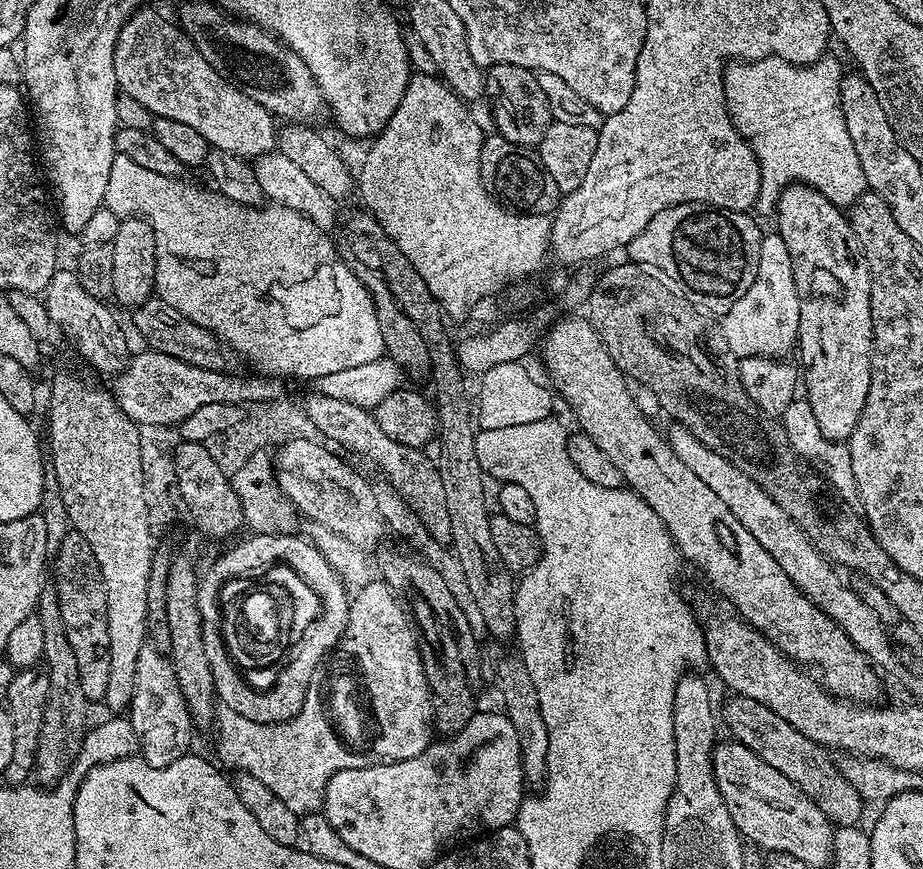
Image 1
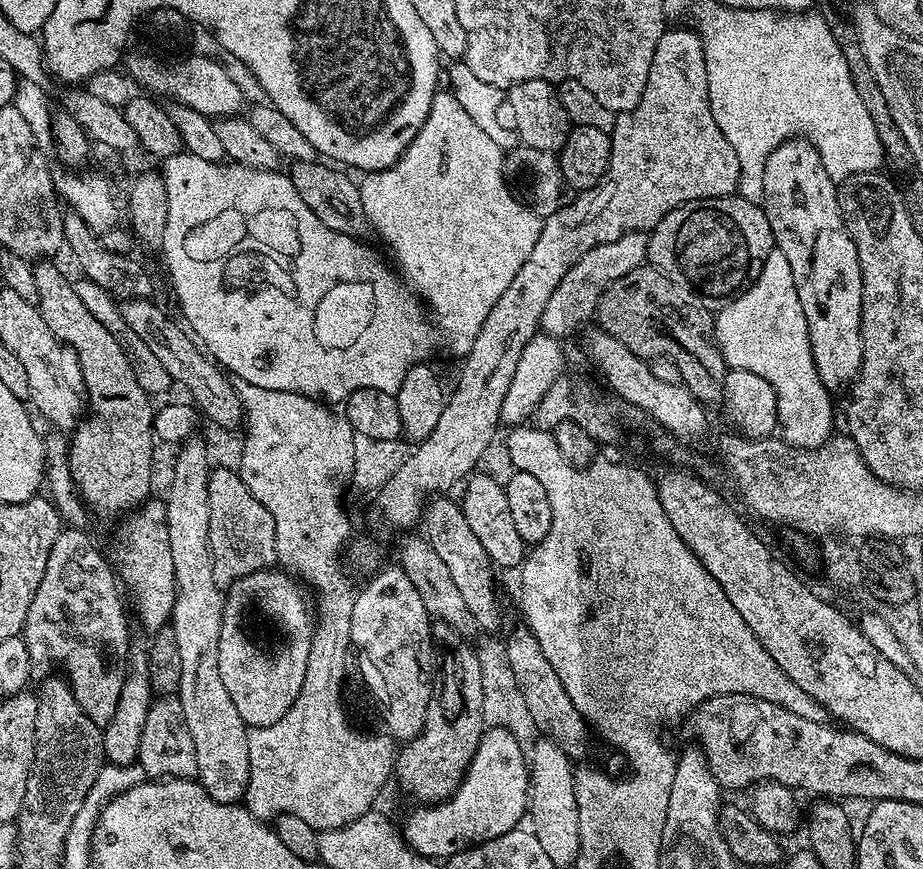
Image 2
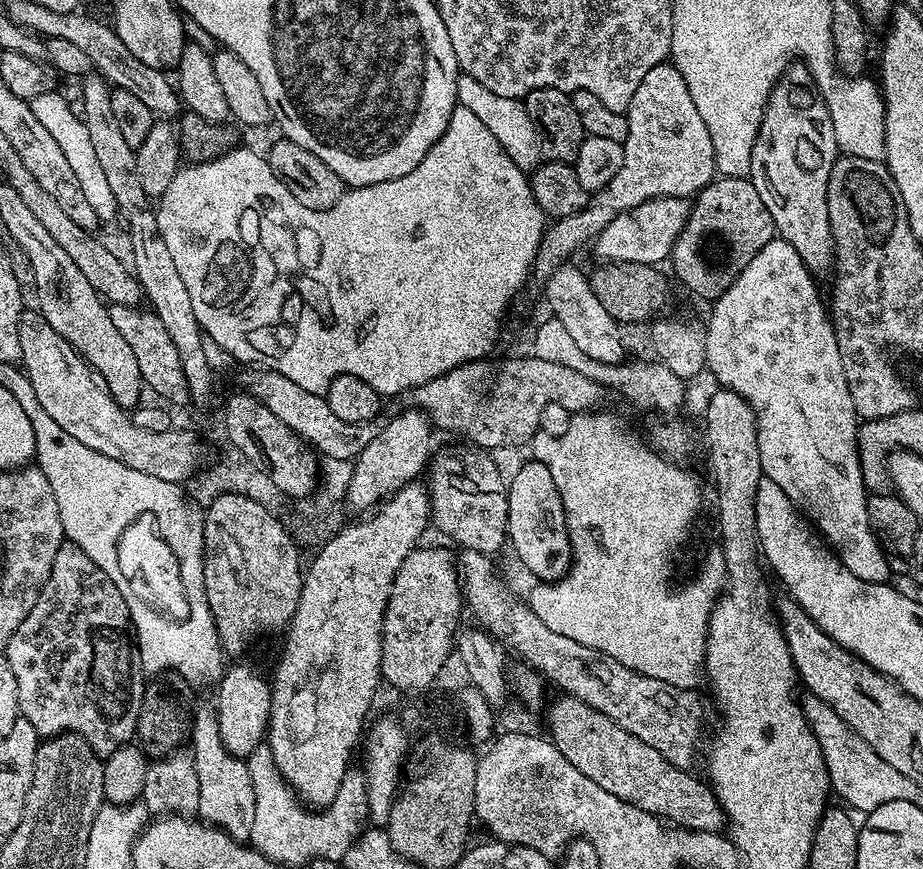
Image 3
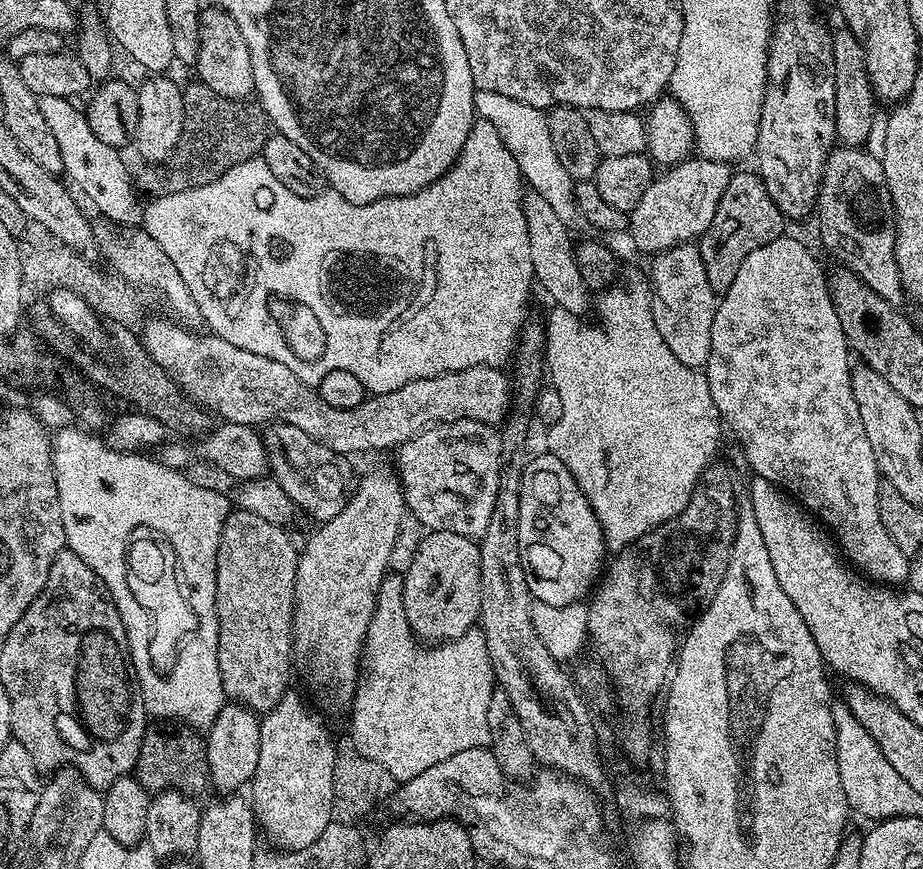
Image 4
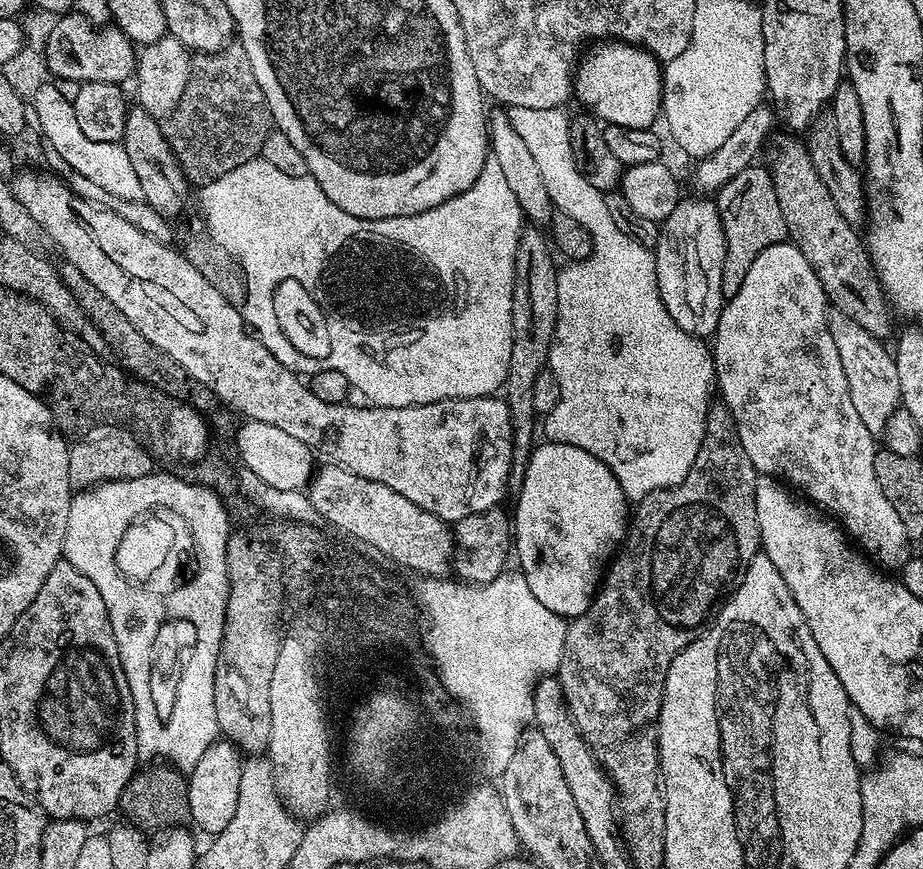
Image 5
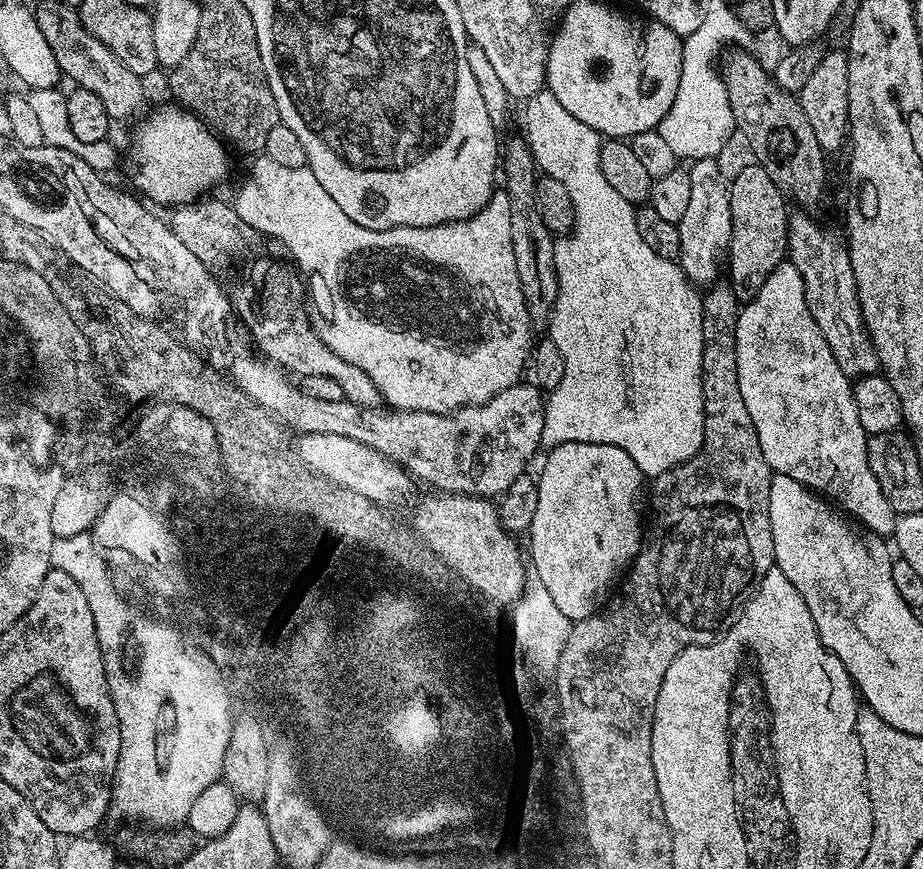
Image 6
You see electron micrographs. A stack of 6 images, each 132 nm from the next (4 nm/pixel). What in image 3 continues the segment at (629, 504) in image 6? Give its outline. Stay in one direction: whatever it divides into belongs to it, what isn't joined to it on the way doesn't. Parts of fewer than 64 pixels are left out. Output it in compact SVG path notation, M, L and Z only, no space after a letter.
M530 459L522 470L515 475L512 483L507 485L508 489L508 534L510 548L516 551L518 559L524 563L524 568L528 572L533 572L540 582L551 582L562 580L567 577L569 568L572 567L572 547L568 537L568 527L566 526L566 514L562 506L562 498L558 494L558 486L554 486L554 479L550 476L550 470L542 462Z

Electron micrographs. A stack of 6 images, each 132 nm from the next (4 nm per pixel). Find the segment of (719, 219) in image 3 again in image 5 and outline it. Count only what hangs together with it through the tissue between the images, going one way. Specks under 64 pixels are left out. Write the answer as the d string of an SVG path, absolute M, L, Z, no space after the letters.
M753 166L734 174L715 193L714 201L720 212L725 232L725 264L722 266L722 294L724 297L738 294L754 258L766 250L766 246L785 243L788 231L786 218L782 218L782 206L778 206L778 194L774 194L772 173L767 167Z

